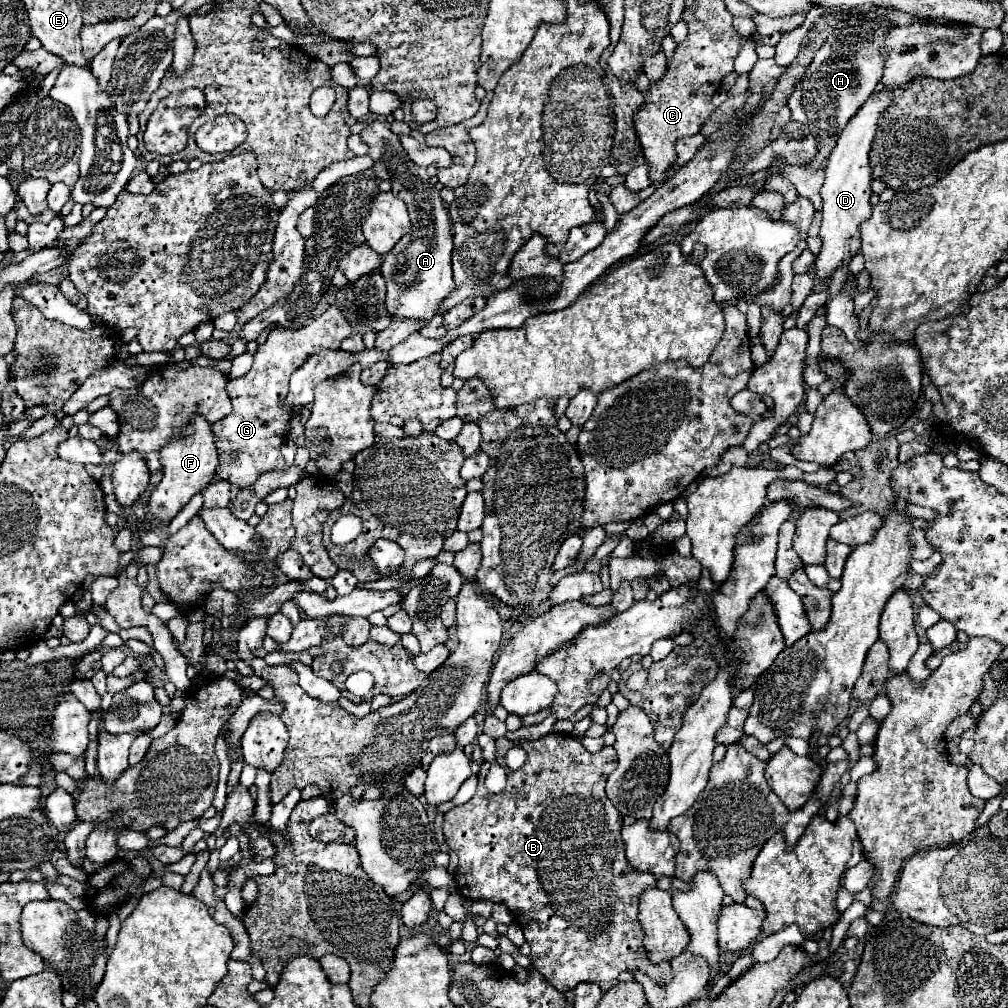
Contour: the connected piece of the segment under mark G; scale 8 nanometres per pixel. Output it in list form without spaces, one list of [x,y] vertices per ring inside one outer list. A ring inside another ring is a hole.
[[[338,307],[326,309],[318,319],[302,329],[284,329],[276,327],[270,331],[268,339],[258,345],[254,353],[252,369],[242,377],[228,383],[228,395],[232,401],[232,413],[222,421],[212,425],[216,435],[216,447],[220,453],[218,477],[226,479],[234,485],[248,487],[262,473],[284,469],[284,457],[280,453],[280,445],[288,434],[288,419],[292,417],[292,409],[280,405],[280,401],[288,393],[290,375],[306,363],[306,359],[320,349],[340,349],[340,343],[352,333],[350,321]]]

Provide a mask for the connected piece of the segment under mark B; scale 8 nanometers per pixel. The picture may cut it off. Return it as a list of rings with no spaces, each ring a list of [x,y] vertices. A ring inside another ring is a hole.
[[[548,733],[536,741],[520,741],[518,743],[526,753],[528,753],[528,761],[518,769],[518,771],[512,771],[506,767],[504,763],[504,755],[510,747],[514,747],[514,741],[506,739],[506,737],[500,737],[496,739],[496,763],[502,765],[508,773],[508,785],[502,793],[488,793],[482,785],[482,775],[484,775],[484,769],[480,771],[480,779],[478,779],[478,789],[476,789],[476,795],[464,803],[464,805],[456,805],[452,807],[446,815],[444,815],[444,837],[446,837],[446,843],[458,851],[458,857],[460,857],[460,863],[458,863],[458,869],[456,869],[456,875],[454,879],[458,877],[458,891],[464,899],[490,899],[494,903],[504,903],[514,921],[518,921],[520,929],[524,931],[524,937],[528,941],[528,945],[532,947],[532,953],[530,953],[530,959],[532,959],[532,965],[534,969],[544,975],[544,979],[556,987],[558,991],[566,993],[566,991],[572,991],[574,985],[582,983],[582,981],[600,981],[600,987],[602,990],[608,990],[618,983],[616,977],[620,975],[620,971],[634,971],[634,969],[640,969],[642,973],[646,973],[652,981],[660,983],[660,981],[668,981],[668,977],[672,975],[672,969],[670,969],[670,963],[668,961],[662,961],[662,963],[652,963],[648,959],[648,953],[644,949],[644,929],[642,925],[638,923],[638,893],[644,891],[646,887],[654,887],[656,883],[656,877],[650,875],[650,873],[636,873],[636,869],[632,869],[632,865],[628,865],[628,861],[624,861],[624,843],[620,841],[620,813],[616,811],[616,807],[612,805],[612,801],[606,797],[604,793],[604,785],[606,785],[606,777],[616,769],[616,751],[612,747],[602,747],[598,753],[588,753],[580,741],[572,735],[566,735],[566,733]]]

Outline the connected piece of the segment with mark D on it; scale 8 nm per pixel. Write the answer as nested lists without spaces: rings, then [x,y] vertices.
[[[908,79],[908,83],[904,85],[884,85],[880,89],[876,89],[872,93],[872,97],[868,97],[868,101],[864,101],[864,105],[856,111],[856,115],[848,121],[848,125],[844,127],[844,131],[838,137],[836,147],[832,149],[830,157],[828,157],[828,165],[826,165],[826,179],[822,185],[822,227],[820,227],[820,239],[822,239],[822,251],[816,259],[816,273],[820,279],[830,279],[834,269],[838,265],[842,265],[844,261],[848,261],[852,255],[856,255],[856,251],[860,249],[860,231],[858,225],[862,221],[866,221],[872,213],[872,205],[870,205],[870,183],[872,183],[872,169],[870,169],[870,149],[872,149],[872,141],[876,137],[876,129],[878,129],[878,119],[884,113],[884,109],[888,109],[888,105],[892,105],[894,91],[904,91],[908,89],[908,85],[912,85],[914,79]]]

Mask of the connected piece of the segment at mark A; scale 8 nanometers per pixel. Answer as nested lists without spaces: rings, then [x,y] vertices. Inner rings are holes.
[[[370,123],[362,129],[360,139],[368,145],[368,157],[374,161],[374,171],[380,179],[392,183],[392,193],[400,197],[410,213],[412,231],[408,231],[398,245],[384,255],[380,273],[386,279],[386,309],[398,319],[432,319],[434,311],[446,299],[454,285],[452,279],[452,231],[450,217],[440,197],[434,189],[426,167],[420,167],[408,159],[404,147],[396,133],[392,133],[388,123]]]

